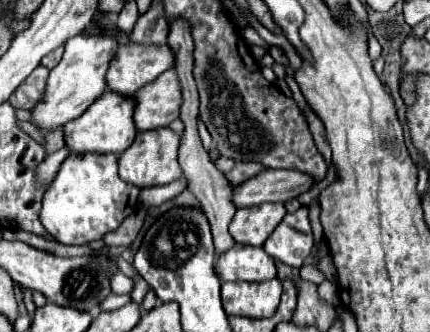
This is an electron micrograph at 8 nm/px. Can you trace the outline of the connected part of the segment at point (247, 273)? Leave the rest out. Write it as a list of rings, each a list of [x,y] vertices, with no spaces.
[[[241,247],[225,251],[217,257],[215,273],[223,281],[269,281],[277,275],[273,259],[263,247]]]

